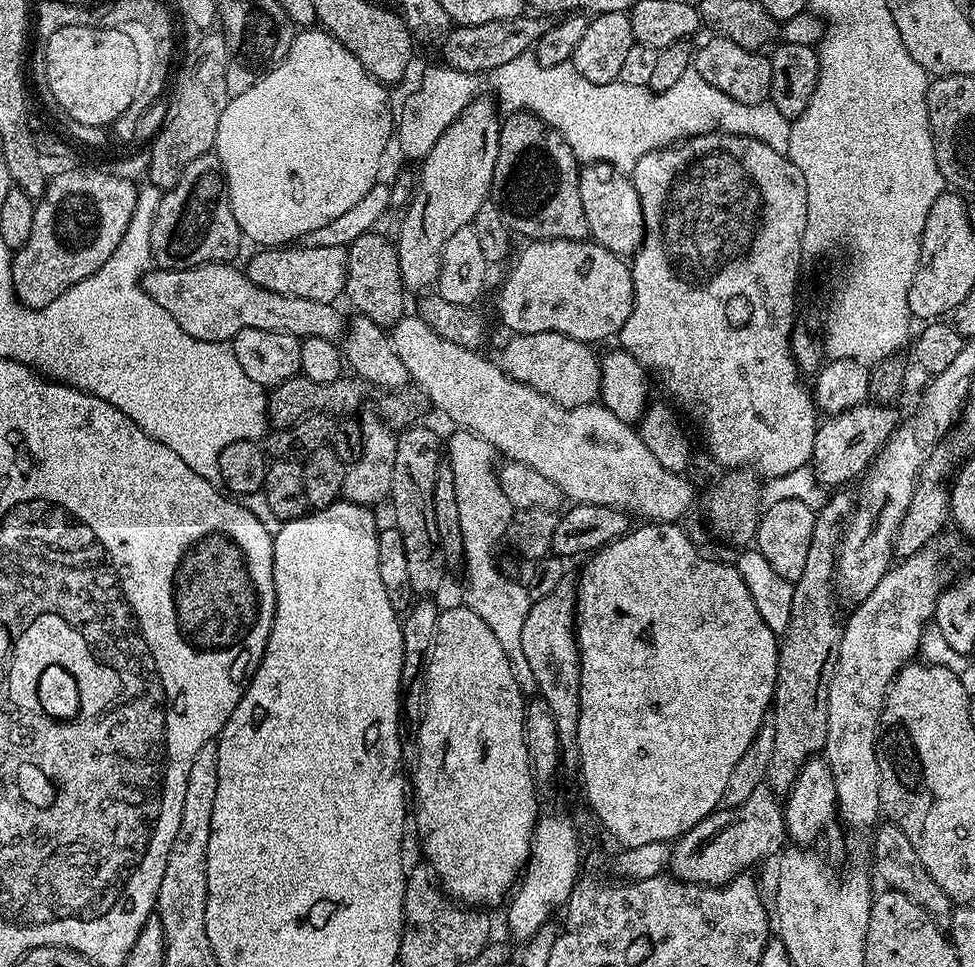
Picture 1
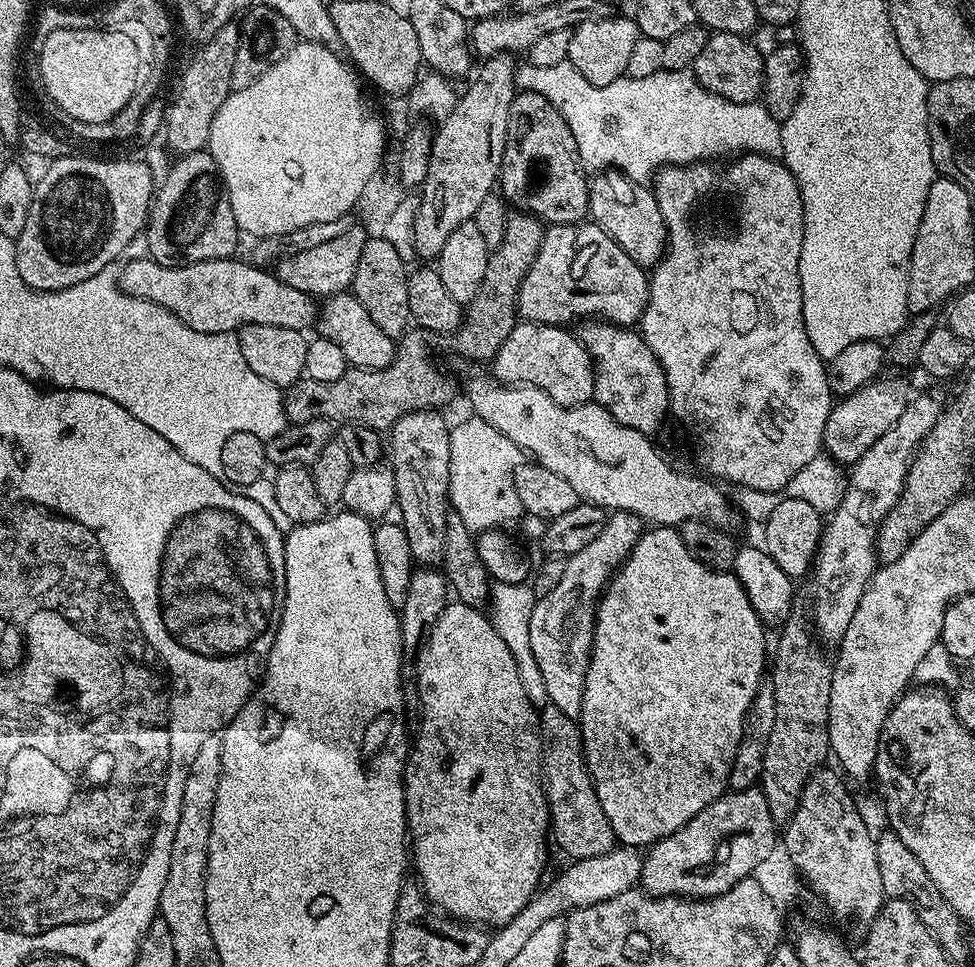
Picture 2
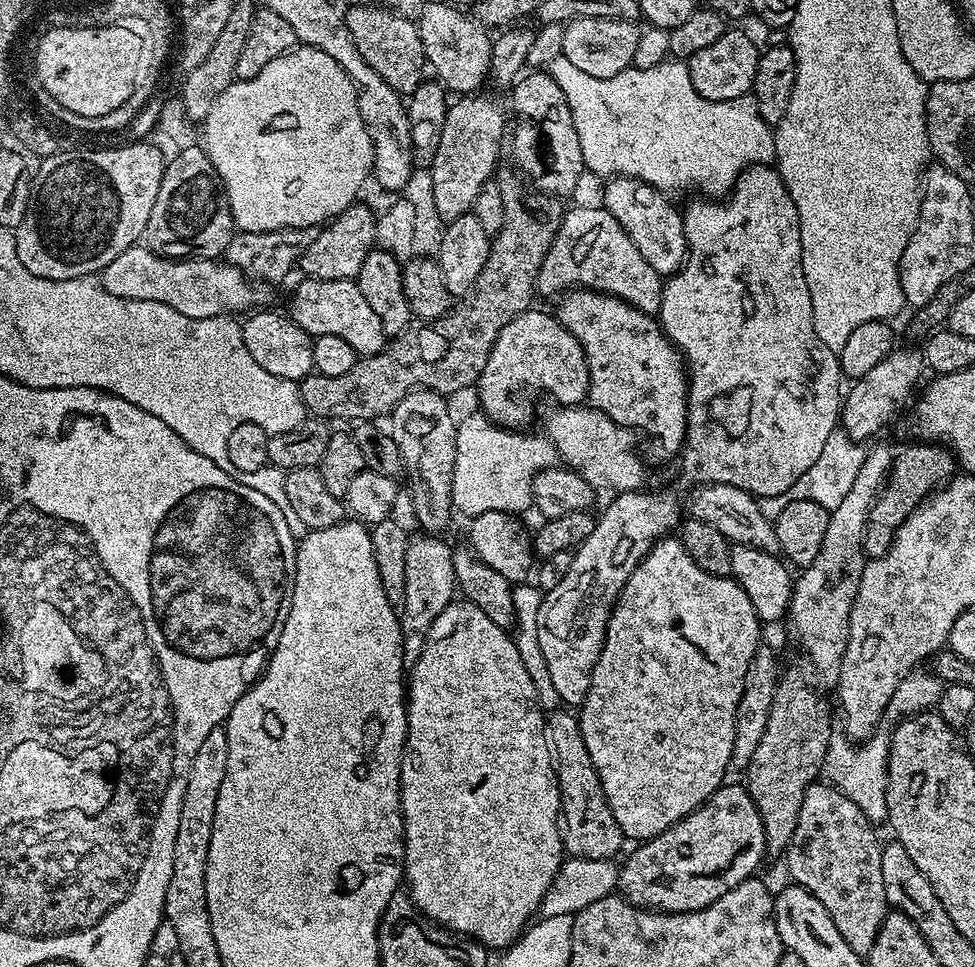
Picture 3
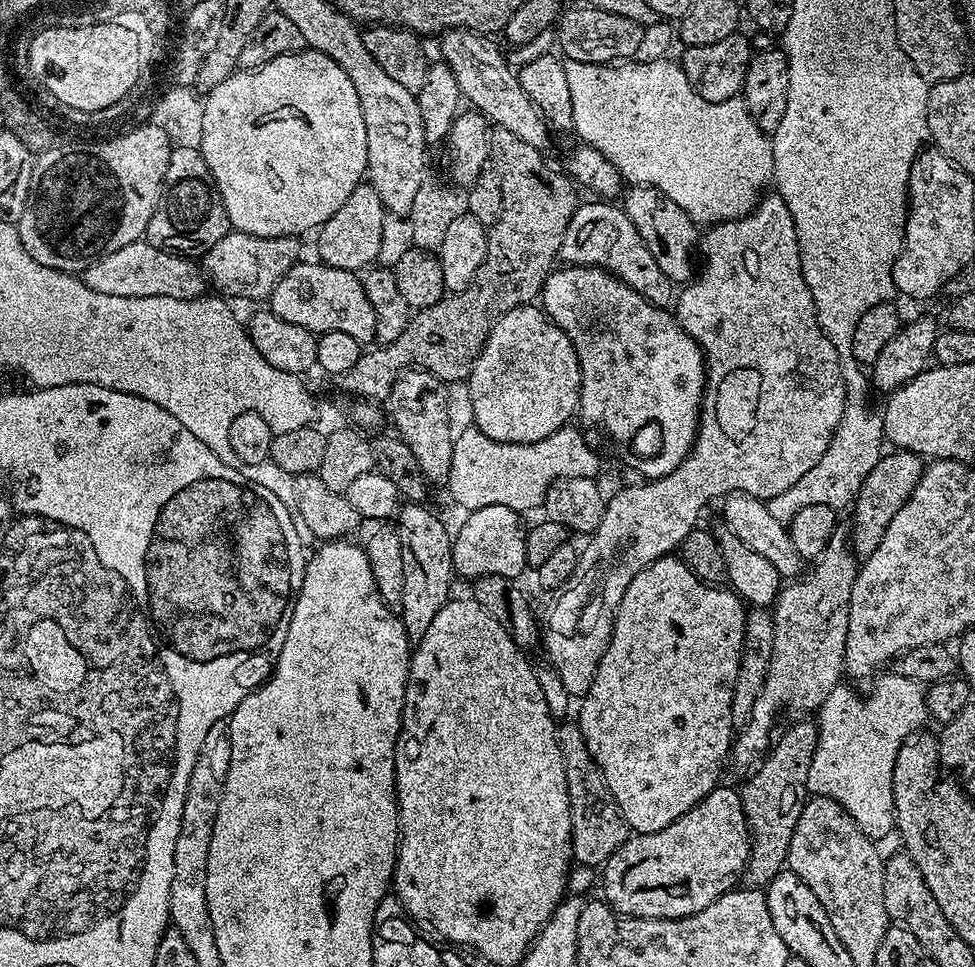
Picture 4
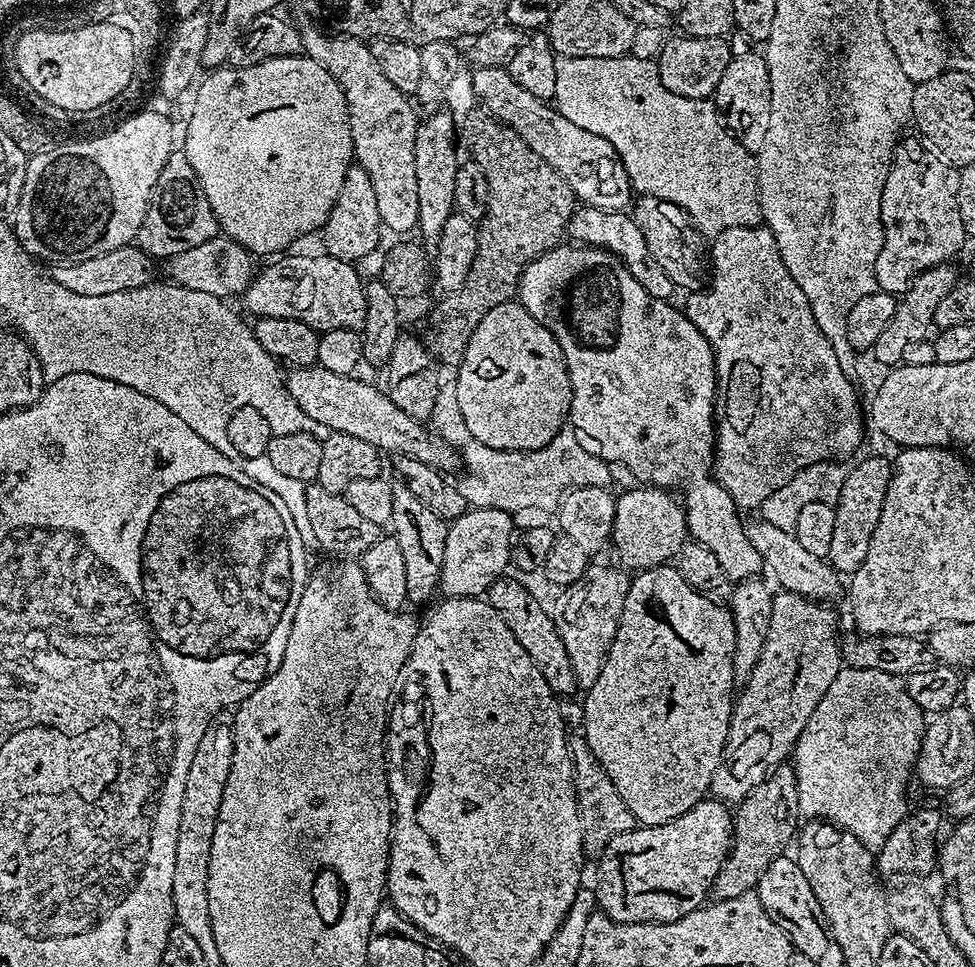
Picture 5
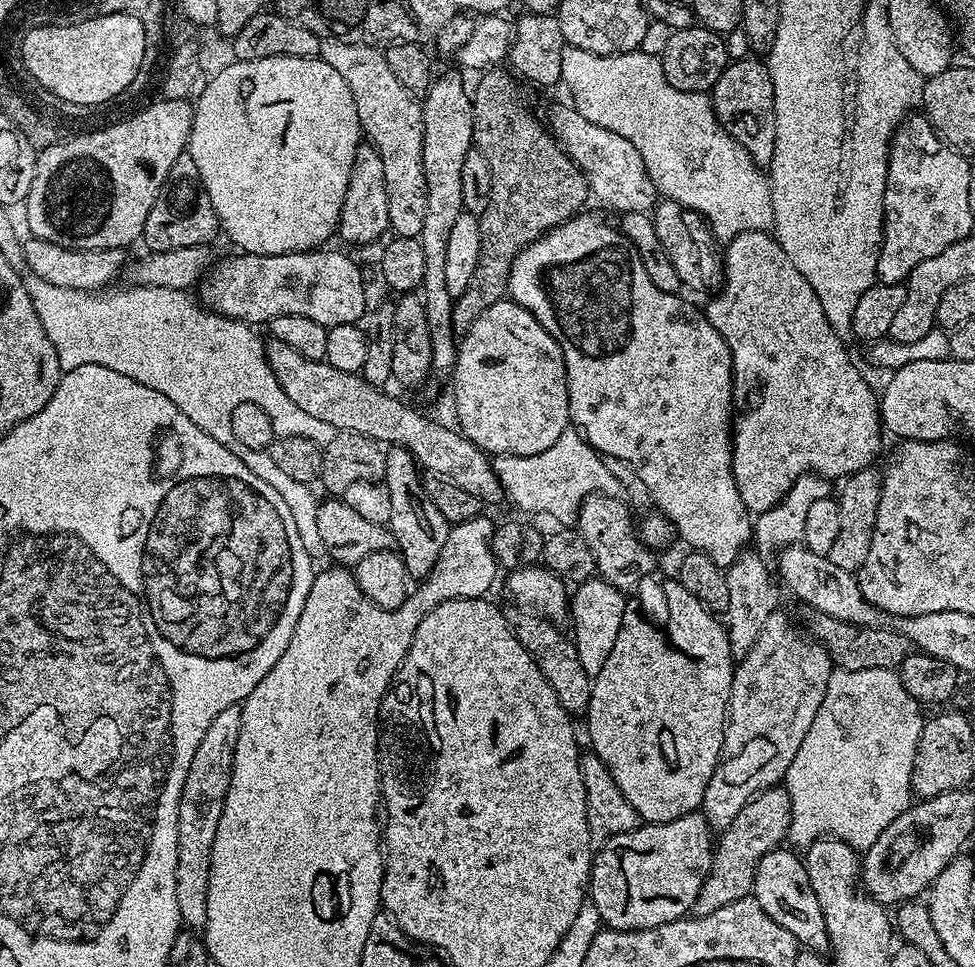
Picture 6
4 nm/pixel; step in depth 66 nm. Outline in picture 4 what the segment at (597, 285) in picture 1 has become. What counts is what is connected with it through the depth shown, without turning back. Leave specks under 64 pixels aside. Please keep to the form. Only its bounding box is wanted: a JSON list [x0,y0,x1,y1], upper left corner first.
[559,202,674,308]

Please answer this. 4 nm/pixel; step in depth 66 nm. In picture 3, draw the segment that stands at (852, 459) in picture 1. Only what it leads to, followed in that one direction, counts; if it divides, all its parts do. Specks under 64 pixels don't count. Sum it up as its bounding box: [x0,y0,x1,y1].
[839,346,926,442]

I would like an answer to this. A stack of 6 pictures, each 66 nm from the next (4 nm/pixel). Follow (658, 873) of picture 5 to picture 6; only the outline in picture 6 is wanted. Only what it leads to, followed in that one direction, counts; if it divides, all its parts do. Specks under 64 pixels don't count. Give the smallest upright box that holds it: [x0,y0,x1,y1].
[590,811,714,932]

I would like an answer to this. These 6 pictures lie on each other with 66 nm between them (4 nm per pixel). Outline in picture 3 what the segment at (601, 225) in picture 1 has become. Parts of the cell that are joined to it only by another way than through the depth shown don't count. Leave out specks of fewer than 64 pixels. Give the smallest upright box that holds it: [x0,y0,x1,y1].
[602,176,688,278]

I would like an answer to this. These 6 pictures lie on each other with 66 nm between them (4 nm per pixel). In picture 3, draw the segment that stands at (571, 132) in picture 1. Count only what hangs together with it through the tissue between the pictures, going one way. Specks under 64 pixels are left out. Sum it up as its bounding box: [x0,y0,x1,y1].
[562,58,776,198]

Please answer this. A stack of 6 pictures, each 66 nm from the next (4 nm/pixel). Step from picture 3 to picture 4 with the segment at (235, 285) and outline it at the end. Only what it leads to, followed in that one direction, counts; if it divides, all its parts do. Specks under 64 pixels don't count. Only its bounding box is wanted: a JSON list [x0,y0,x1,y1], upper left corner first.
[82,238,206,300]

